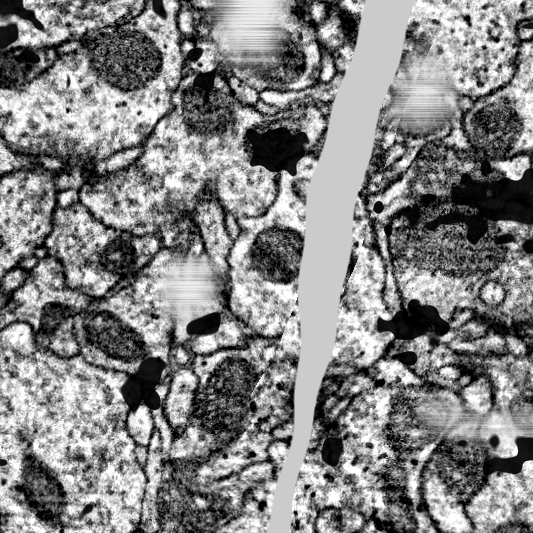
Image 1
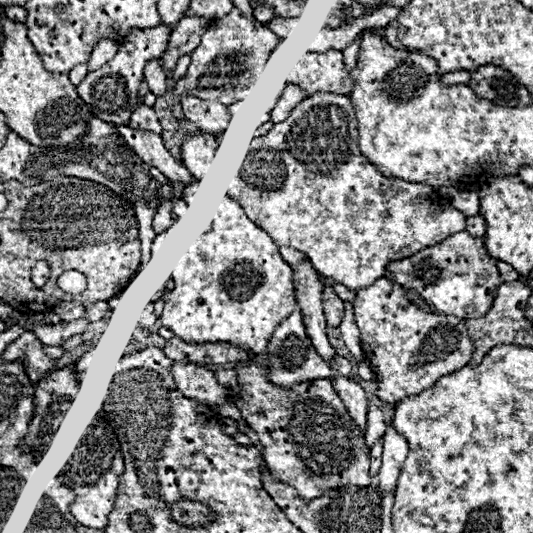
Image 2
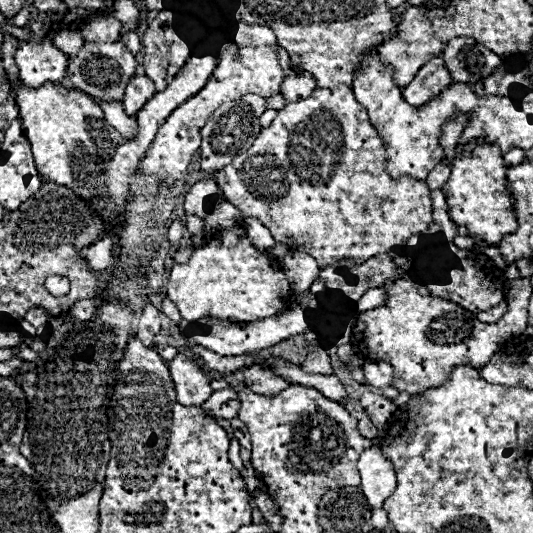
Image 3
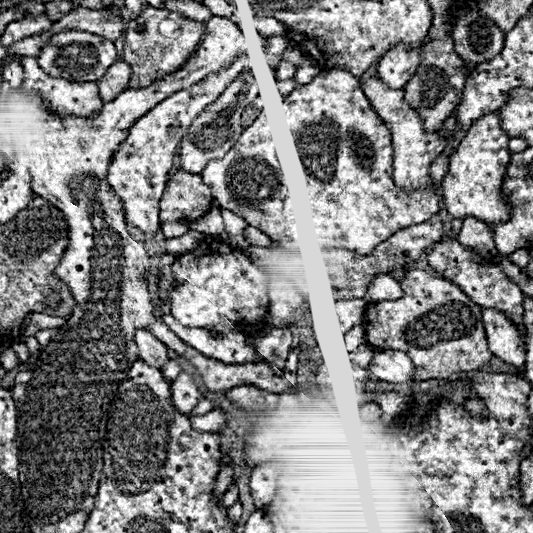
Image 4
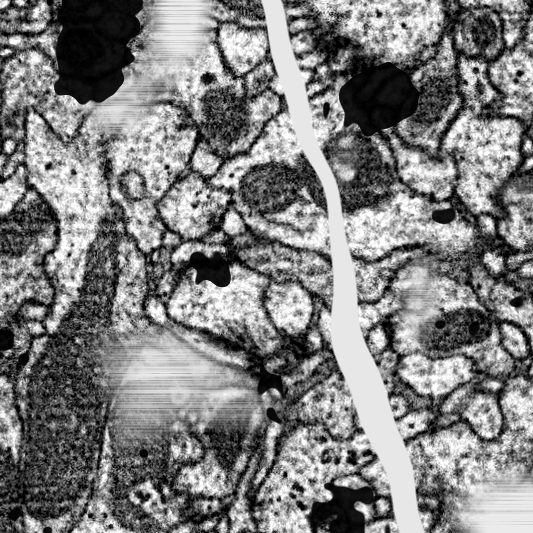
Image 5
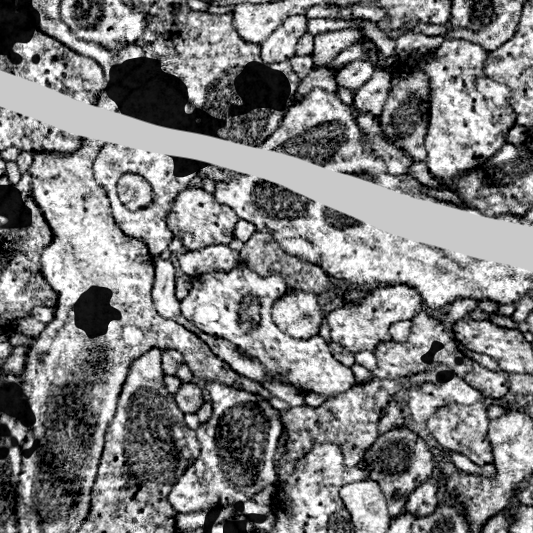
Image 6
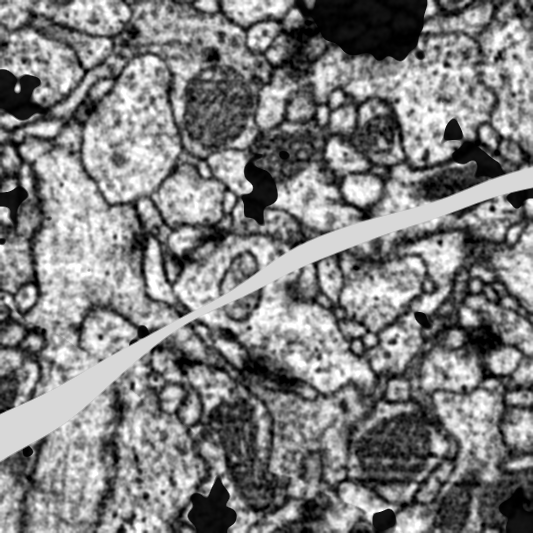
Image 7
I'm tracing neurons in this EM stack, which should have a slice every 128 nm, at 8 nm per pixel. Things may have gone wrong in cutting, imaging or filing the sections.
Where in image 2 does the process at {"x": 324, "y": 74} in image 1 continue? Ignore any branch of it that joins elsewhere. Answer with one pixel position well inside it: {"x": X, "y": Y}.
{"x": 213, "y": 118}

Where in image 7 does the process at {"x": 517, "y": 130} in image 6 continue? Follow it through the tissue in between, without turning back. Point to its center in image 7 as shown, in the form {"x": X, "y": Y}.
{"x": 489, "y": 138}

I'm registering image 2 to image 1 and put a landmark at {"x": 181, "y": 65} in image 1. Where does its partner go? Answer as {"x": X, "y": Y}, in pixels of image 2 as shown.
{"x": 350, "y": 89}

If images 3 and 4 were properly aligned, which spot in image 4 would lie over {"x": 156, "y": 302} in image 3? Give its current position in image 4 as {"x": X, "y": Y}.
{"x": 153, "y": 312}

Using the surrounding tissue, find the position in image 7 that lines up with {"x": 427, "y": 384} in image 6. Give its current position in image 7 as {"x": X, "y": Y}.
{"x": 427, "y": 367}

